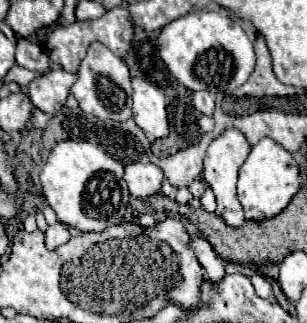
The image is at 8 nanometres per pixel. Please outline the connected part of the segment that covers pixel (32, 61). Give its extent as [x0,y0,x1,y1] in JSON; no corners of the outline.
[16,39,48,73]

